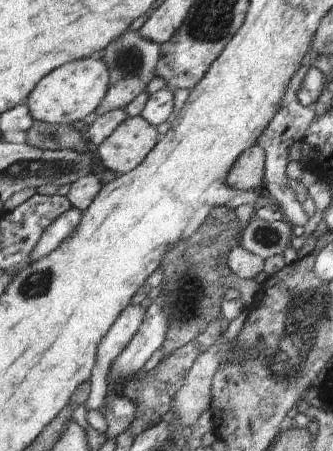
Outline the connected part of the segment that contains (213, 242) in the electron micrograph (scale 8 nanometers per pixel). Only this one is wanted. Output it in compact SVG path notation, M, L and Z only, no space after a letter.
M213 207L205 222L193 236L169 246L163 260L163 286L161 298L165 300L167 334L161 346L164 357L191 342L205 328L222 317L221 304L229 288L241 290L243 280L229 268L228 254L240 244L244 225L237 219L235 209Z

